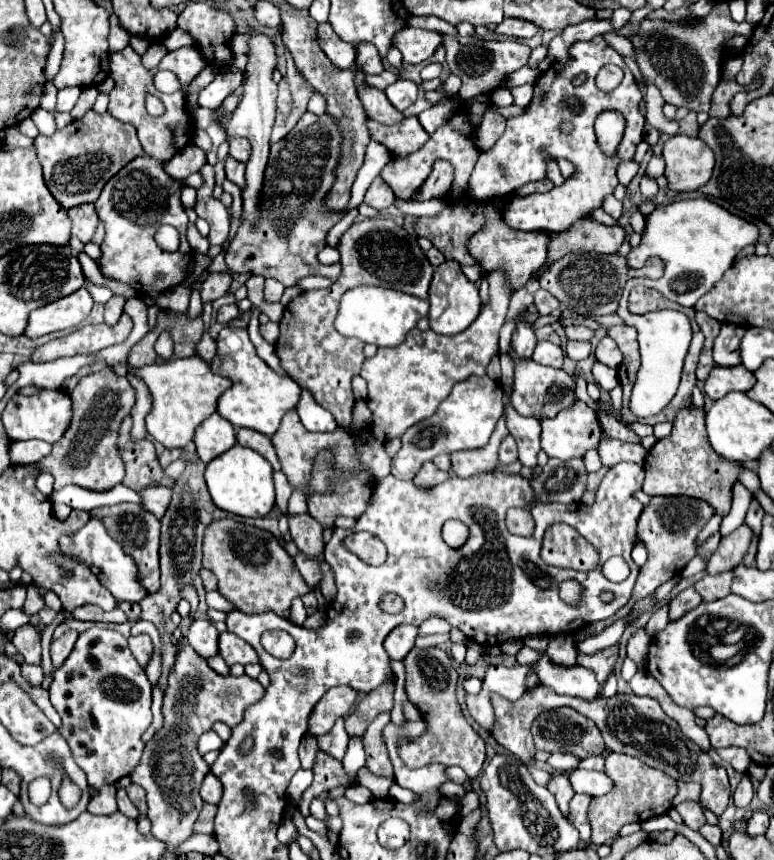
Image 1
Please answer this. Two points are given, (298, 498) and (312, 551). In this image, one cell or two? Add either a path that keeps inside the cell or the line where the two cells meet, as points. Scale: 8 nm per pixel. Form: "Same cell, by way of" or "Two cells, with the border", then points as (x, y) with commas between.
Two cells, with the border (286, 511), (294, 515), (306, 514), (308, 512)

